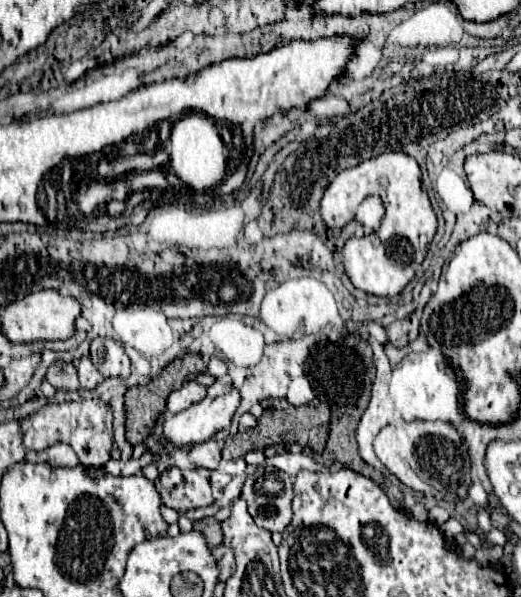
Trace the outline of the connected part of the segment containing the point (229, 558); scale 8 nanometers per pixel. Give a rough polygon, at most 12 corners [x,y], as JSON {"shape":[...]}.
{"shape":[[227,546],[213,548],[219,560],[219,580],[229,580],[235,570],[235,554]]}

